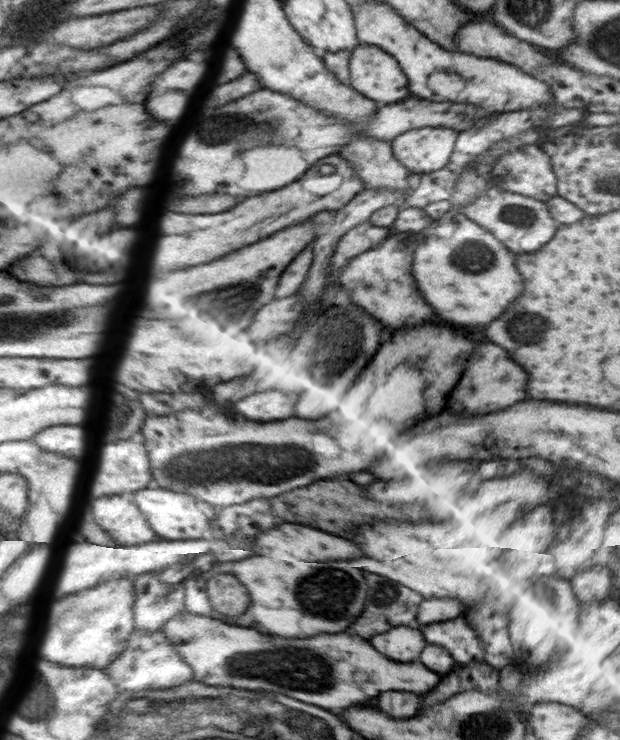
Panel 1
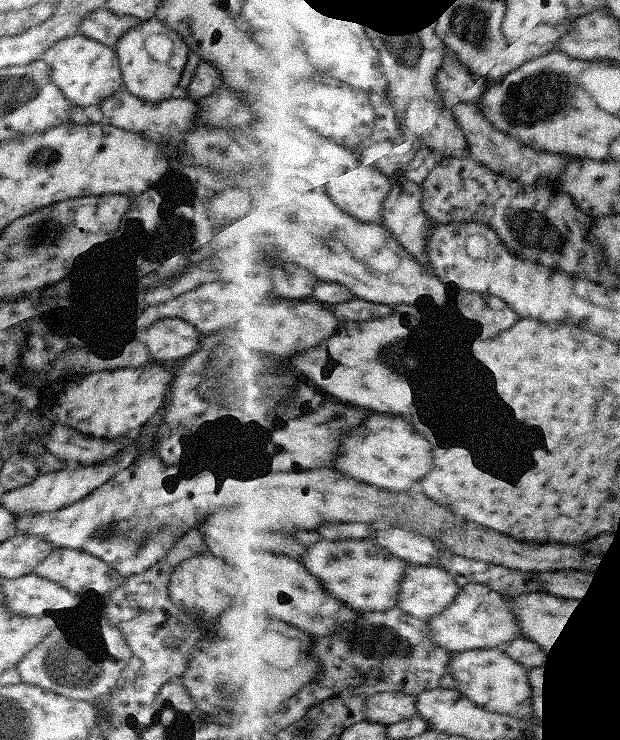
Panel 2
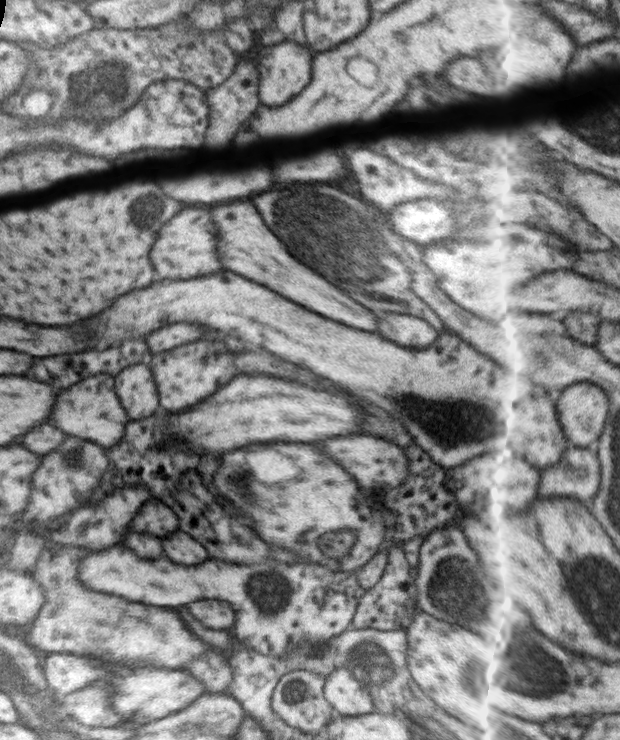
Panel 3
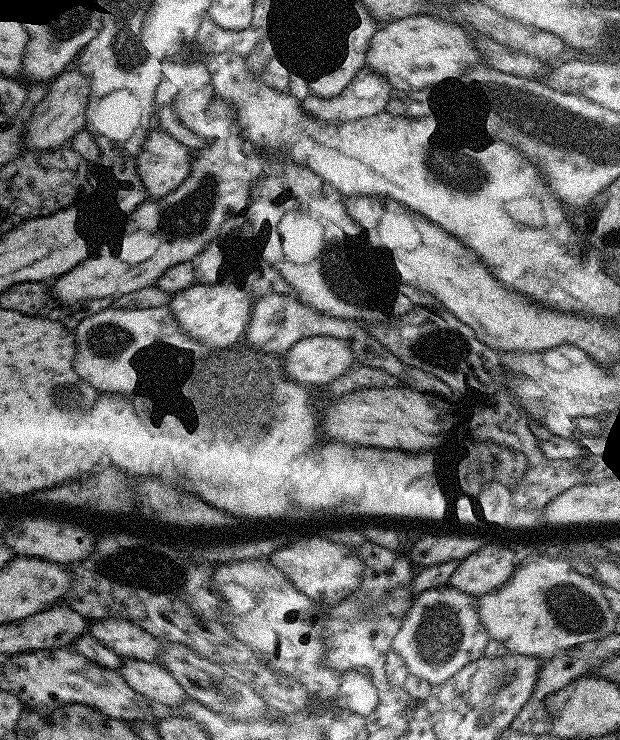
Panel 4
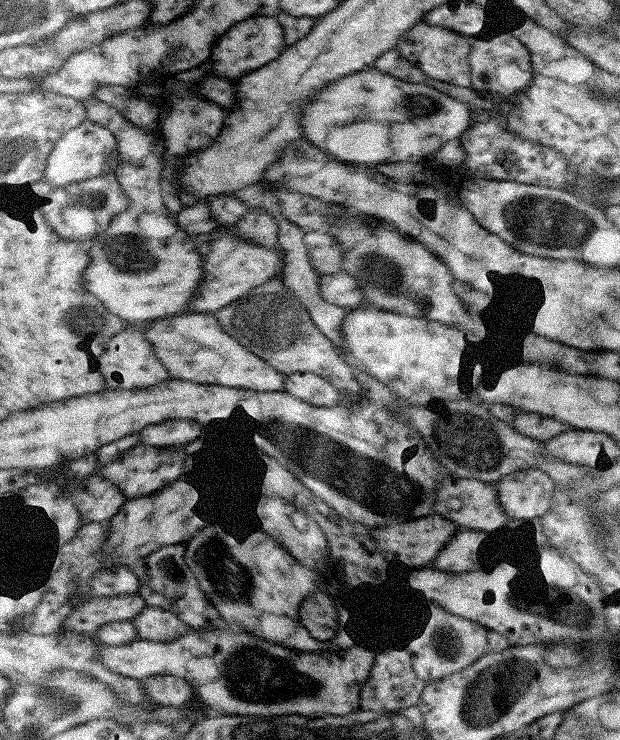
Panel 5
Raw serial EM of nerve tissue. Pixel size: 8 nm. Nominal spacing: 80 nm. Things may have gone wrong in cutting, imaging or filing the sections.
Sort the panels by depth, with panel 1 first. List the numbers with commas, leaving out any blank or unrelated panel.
1, 5, 3, 2, 4

